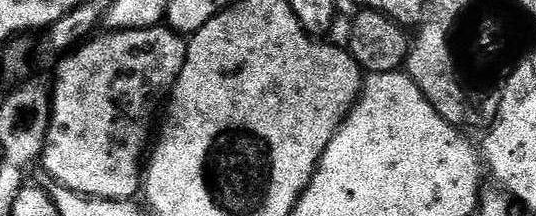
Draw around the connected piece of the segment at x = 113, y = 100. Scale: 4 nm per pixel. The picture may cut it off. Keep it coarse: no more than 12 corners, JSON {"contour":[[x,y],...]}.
{"contour":[[168,26],[98,34],[51,83],[40,166],[127,199],[189,52]]}

